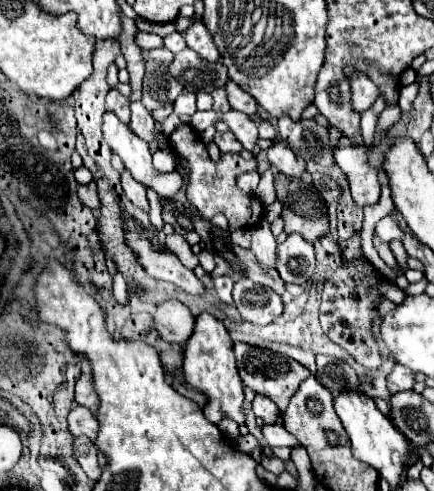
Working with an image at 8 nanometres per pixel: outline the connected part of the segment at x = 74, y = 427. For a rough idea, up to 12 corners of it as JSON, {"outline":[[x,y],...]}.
{"outline":[[73,407],[69,431],[95,441],[97,419],[89,409]]}

